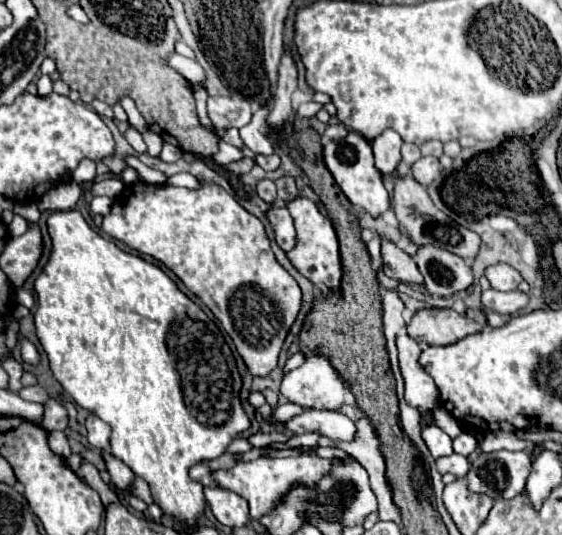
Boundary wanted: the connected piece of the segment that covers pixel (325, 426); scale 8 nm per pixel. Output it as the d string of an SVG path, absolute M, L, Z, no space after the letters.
M305 409L301 415L295 415L291 421L281 425L291 433L317 433L331 437L333 441L351 441L355 425L349 417L339 411L317 411Z

